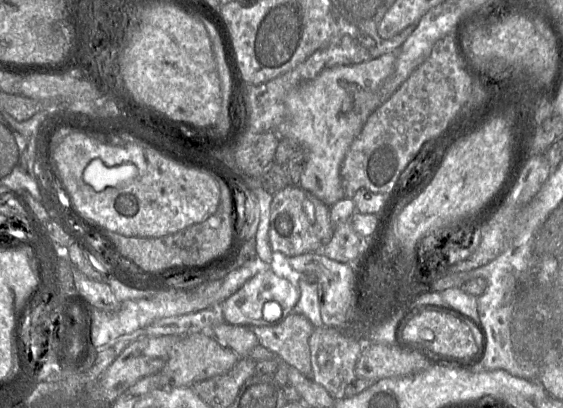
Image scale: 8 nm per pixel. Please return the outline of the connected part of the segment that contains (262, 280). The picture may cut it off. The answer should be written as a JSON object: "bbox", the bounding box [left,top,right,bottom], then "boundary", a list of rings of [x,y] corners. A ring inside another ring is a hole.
{"bbox":[220,269,299,326],"boundary":[[[261,269],[247,280],[233,295],[220,304],[226,323],[238,326],[273,326],[281,323],[293,312],[299,300],[298,288],[287,278],[280,277],[271,269]]]}

